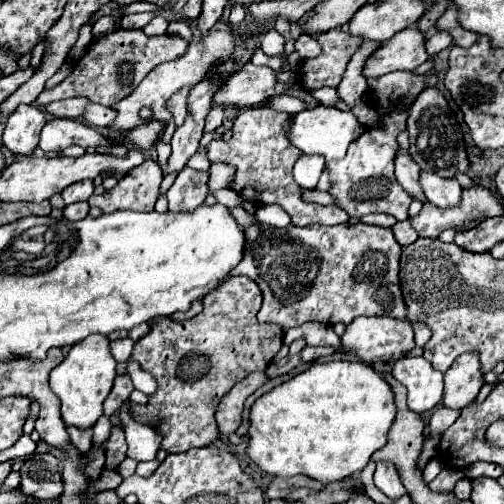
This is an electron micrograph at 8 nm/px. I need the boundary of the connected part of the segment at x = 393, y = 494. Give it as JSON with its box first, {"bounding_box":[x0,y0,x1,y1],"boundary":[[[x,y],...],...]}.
{"bounding_box":[374,464,406,500],"boundary":[[[378,464],[376,466],[374,484],[378,490],[382,490],[392,500],[406,496],[404,484],[400,484],[400,476],[396,476],[396,468],[392,468],[392,464]]]}

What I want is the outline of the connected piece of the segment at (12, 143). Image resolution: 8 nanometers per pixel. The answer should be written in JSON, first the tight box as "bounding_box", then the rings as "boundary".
{"bounding_box":[4,104,46,156],"boundary":[[[20,104],[8,118],[4,130],[4,146],[16,156],[30,156],[38,148],[40,132],[46,122],[46,114],[38,106]]]}

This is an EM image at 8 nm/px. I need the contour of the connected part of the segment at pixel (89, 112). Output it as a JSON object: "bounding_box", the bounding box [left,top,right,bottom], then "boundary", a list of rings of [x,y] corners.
{"bounding_box":[84,104,116,126],"boundary":[[[88,104],[86,110],[84,110],[84,120],[90,124],[90,126],[106,126],[108,122],[112,122],[116,116],[116,112],[112,108],[104,108],[104,106],[98,106],[98,104]]]}

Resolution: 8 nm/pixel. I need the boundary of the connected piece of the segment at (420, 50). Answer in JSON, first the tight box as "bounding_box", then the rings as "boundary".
{"bounding_box":[362,26,428,78],"boundary":[[[410,26],[382,42],[366,60],[362,74],[364,78],[380,78],[394,70],[414,70],[426,60],[428,54],[424,48],[424,34]]]}

